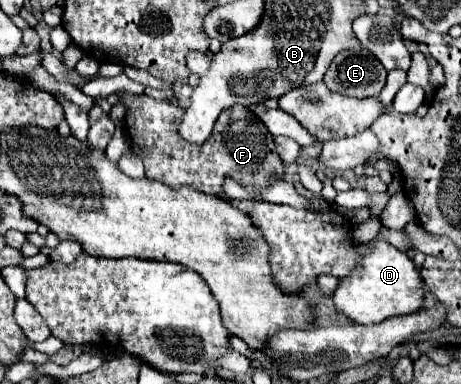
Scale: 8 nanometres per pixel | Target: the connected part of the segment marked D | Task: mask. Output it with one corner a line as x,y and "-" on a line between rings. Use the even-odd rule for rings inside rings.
376,237
370,243
358,245
358,267
340,281
334,291
334,305
336,311
354,323
380,323
388,317
416,313
424,305
424,283
406,253

